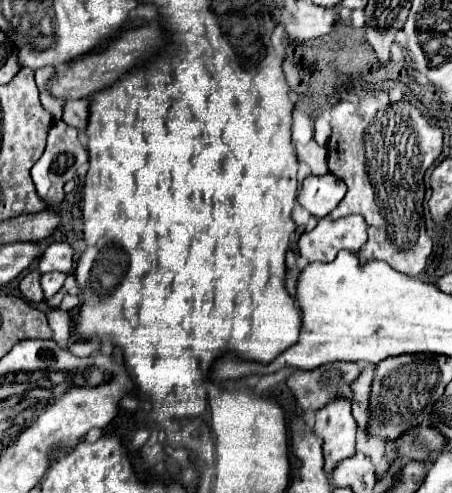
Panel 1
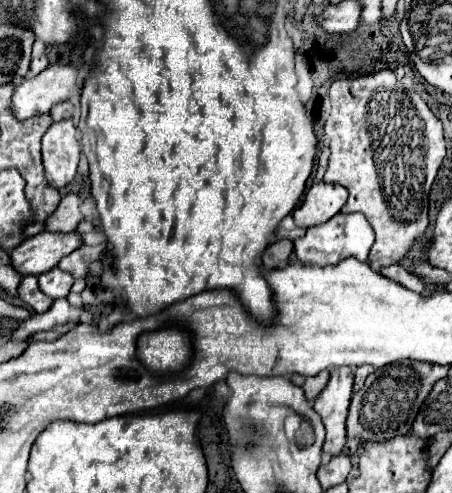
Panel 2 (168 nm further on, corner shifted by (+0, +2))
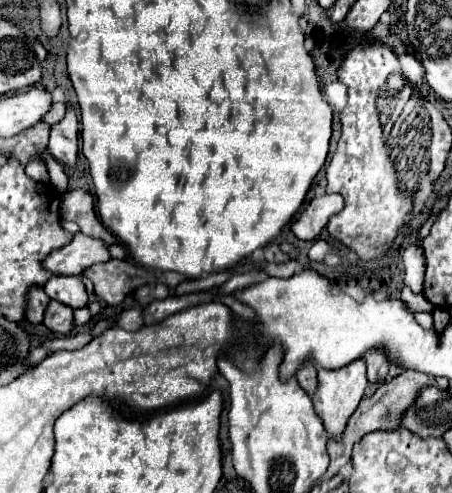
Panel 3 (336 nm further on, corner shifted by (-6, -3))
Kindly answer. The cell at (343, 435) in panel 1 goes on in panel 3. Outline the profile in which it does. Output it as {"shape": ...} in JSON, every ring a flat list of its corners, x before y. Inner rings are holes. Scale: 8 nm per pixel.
{"shape":[[360,357,358,361,352,361,350,365,334,369,334,371,318,369,318,391,312,395,312,403,314,403,318,417,322,419,324,427,326,427,326,431,330,433,330,437,342,435,342,429,346,427,346,421,350,419,350,415,356,411,360,399,364,397,366,387,368,387,368,381,366,381,364,357]]}

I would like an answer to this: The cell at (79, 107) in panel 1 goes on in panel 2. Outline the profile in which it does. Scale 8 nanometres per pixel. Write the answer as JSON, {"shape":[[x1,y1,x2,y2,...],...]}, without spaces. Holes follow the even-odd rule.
{"shape":[[60,102,56,106,52,106,50,110,50,116,58,122,58,120,66,120,66,118,72,118,74,114,74,104,72,102]]}

